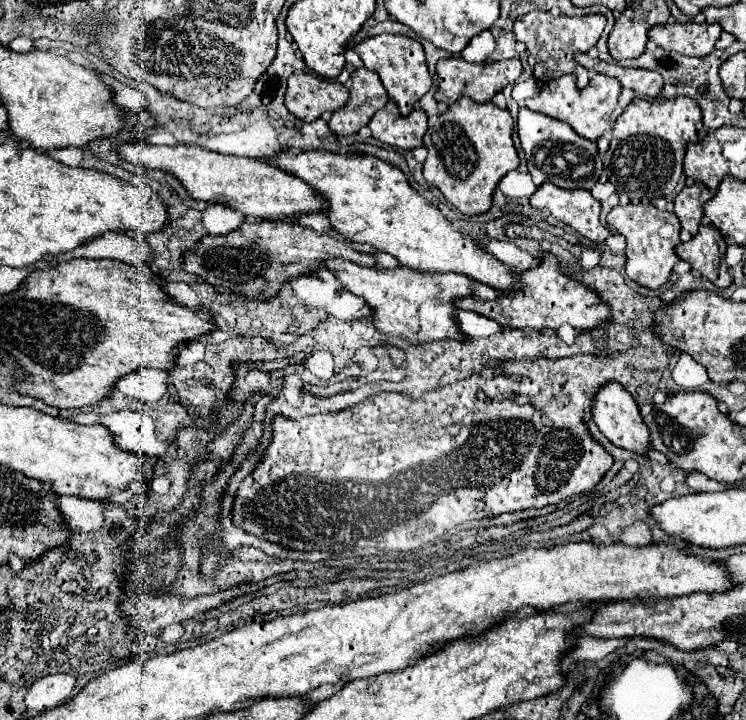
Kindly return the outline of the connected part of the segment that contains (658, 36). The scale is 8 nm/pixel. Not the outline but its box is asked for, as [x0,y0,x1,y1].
[648,22,722,58]

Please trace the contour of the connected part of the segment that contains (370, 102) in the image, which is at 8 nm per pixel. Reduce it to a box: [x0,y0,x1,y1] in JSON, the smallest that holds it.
[328,68,388,136]

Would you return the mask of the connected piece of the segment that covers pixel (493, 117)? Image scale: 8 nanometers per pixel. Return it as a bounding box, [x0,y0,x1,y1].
[424,98,520,214]

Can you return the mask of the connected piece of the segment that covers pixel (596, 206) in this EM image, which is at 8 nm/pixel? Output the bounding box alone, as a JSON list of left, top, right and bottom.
[530,182,612,244]

